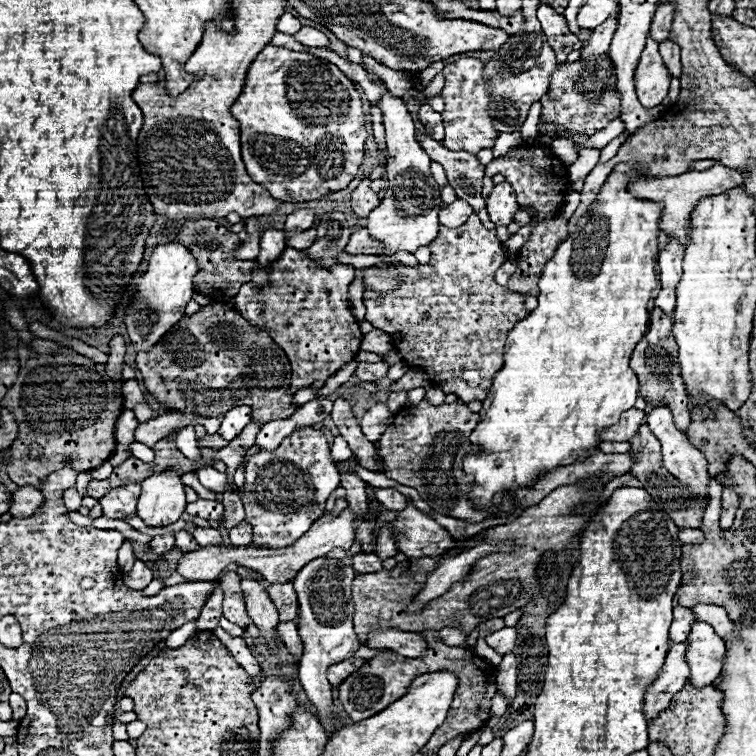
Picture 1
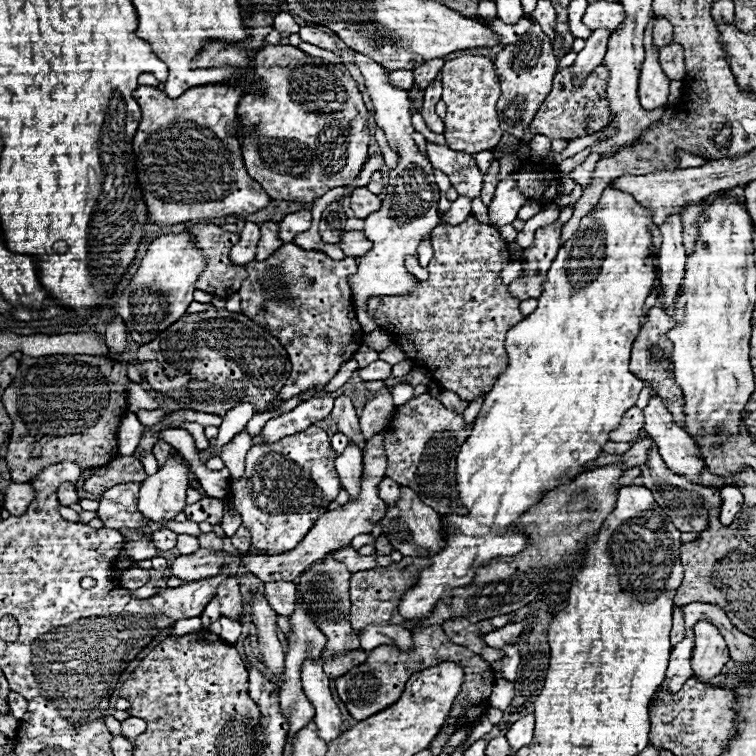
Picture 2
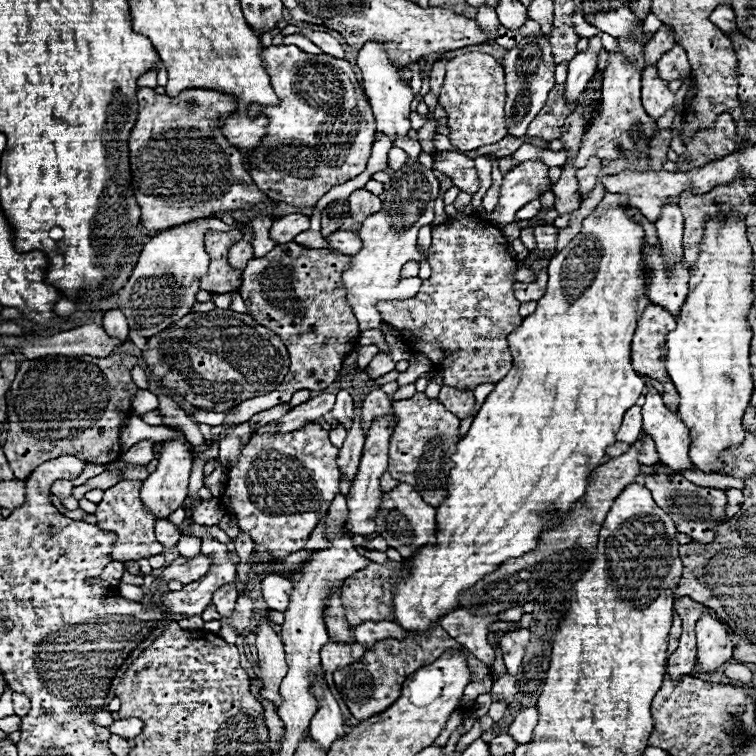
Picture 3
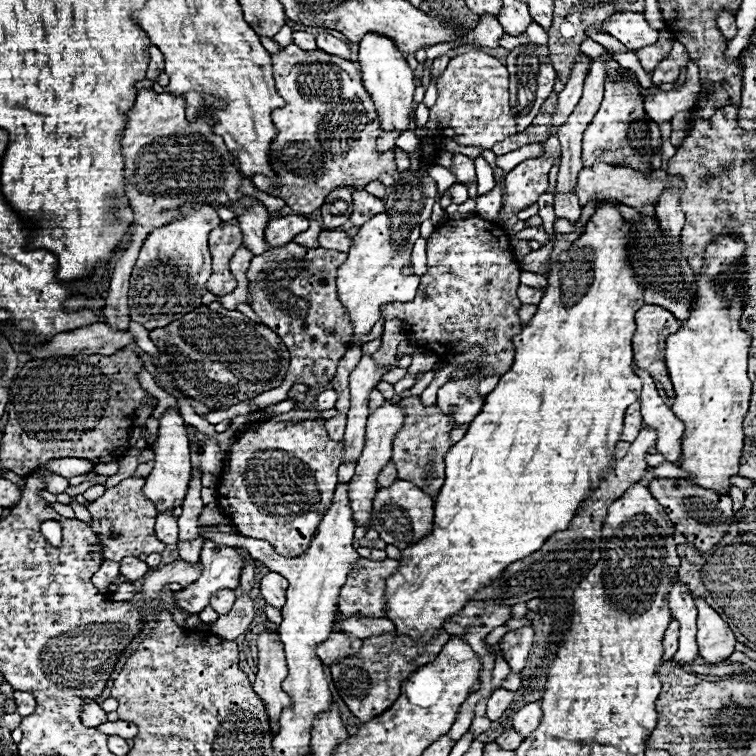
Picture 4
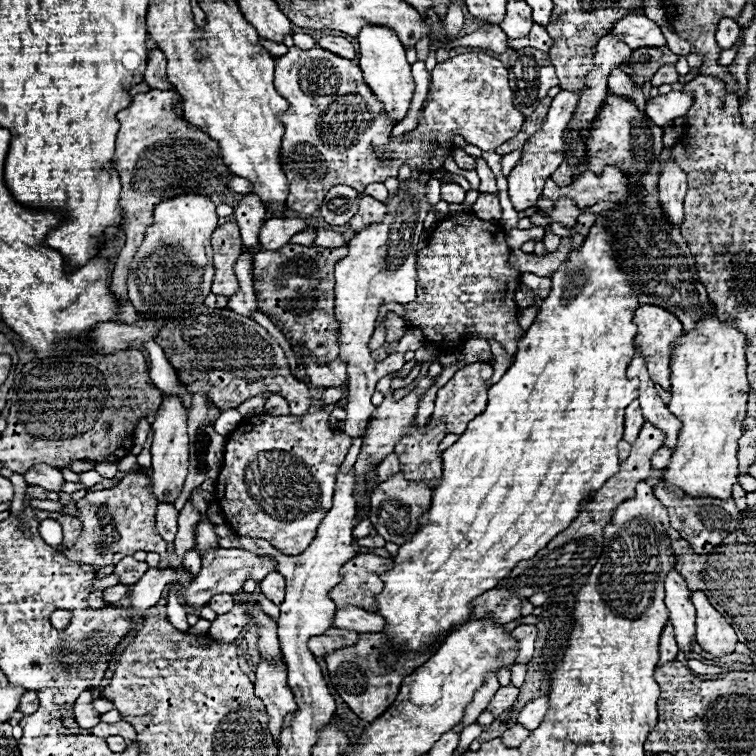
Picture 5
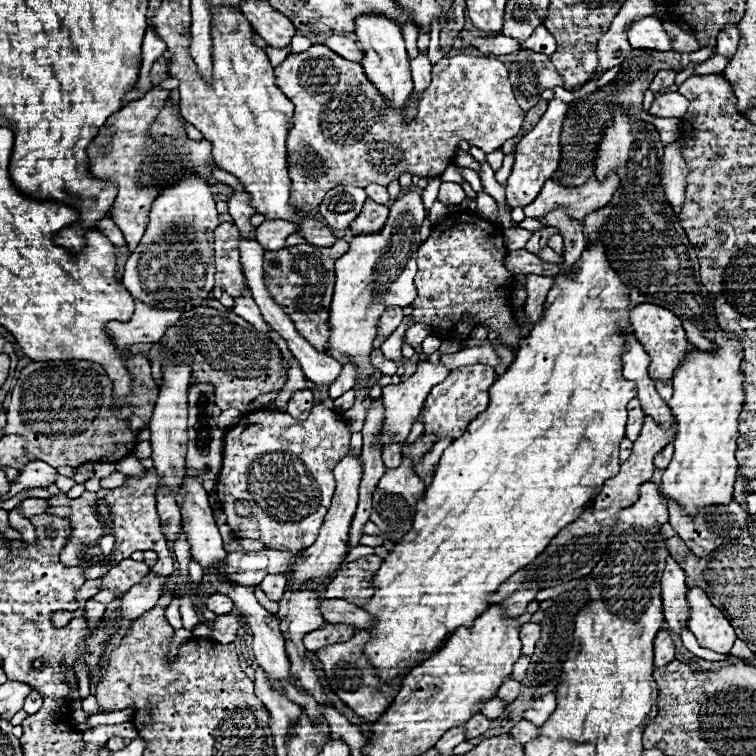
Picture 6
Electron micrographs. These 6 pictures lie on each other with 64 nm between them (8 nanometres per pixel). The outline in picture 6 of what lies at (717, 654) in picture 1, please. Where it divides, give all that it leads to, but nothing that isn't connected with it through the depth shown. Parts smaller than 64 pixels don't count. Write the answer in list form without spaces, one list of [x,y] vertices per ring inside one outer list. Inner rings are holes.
[[[692,588],[688,592],[688,602],[692,608],[688,628],[698,638],[698,644],[718,654],[730,654],[736,642],[736,634],[722,612],[712,606],[708,596],[700,588]]]

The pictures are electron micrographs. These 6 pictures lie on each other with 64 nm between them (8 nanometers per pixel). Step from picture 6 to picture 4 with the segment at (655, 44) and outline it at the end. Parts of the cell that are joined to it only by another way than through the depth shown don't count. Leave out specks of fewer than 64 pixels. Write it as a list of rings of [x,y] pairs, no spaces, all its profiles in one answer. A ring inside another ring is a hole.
[[[616,12],[604,20],[602,30],[618,38],[628,50],[638,50],[658,40],[658,32],[652,30],[638,12]]]

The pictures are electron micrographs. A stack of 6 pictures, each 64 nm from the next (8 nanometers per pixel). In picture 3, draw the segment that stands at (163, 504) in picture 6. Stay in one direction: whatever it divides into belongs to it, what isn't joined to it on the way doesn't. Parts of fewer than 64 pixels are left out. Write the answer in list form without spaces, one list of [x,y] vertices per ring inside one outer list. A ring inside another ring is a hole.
[[[158,520],[156,522],[156,540],[164,546],[164,548],[172,548],[176,546],[176,542],[180,540],[180,532],[176,530],[176,526],[168,520]]]

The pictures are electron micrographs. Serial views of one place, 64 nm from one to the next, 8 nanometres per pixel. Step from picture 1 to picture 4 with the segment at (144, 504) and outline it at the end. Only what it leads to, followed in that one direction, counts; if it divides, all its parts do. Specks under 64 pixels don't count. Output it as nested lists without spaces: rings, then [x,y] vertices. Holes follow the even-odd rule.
[[[168,410],[160,418],[160,428],[158,428],[158,438],[152,444],[154,448],[154,470],[146,478],[146,484],[142,488],[144,496],[156,506],[158,512],[174,510],[176,506],[182,506],[182,500],[188,490],[188,480],[190,480],[190,448],[188,448],[188,436],[184,428],[184,420],[178,412]]]

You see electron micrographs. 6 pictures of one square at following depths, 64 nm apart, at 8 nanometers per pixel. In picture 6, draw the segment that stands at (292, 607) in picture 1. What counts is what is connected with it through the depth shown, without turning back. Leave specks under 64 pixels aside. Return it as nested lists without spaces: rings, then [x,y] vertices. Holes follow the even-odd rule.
[[[270,574],[260,582],[262,592],[266,592],[266,596],[274,602],[280,602],[284,596],[284,588],[286,588],[286,576],[284,574]]]

